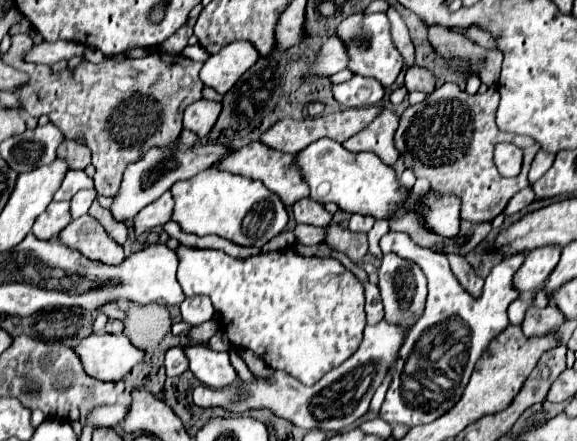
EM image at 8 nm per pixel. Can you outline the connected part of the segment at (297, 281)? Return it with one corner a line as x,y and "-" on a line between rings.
179,246
175,254
179,260
177,280
185,296
205,294
211,298
231,344
253,350
265,358
269,368
285,370
307,386
345,362
363,338
363,286
339,260
305,258
293,248
247,260
187,246

